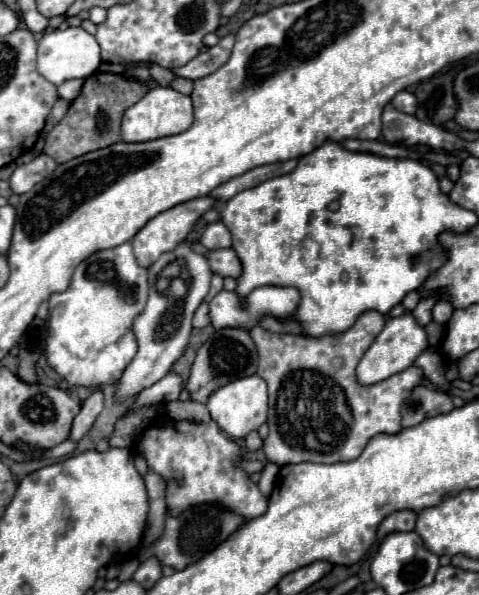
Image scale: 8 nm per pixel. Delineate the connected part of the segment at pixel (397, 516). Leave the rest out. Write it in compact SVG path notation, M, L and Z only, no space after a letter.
M398 510L398 512L390 514L388 518L382 520L382 524L380 524L380 528L378 528L378 540L382 540L386 534L396 532L396 530L400 530L400 532L410 532L410 530L414 530L414 526L416 526L416 516L418 516L418 514L416 514L414 510Z

